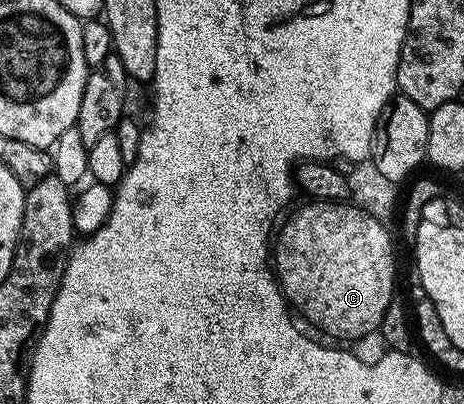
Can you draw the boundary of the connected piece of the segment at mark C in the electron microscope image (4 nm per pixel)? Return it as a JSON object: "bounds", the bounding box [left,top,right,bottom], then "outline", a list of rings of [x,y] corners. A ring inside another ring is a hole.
{"bounds":[271,201,395,339],"outline":[[[320,201],[306,202],[306,207],[301,207],[285,224],[281,227],[281,236],[276,236],[275,250],[272,252],[271,259],[275,264],[275,274],[277,281],[281,285],[282,291],[285,292],[286,300],[290,304],[297,303],[297,307],[318,327],[321,331],[326,331],[329,335],[334,335],[337,339],[361,339],[364,335],[369,335],[380,328],[383,321],[383,313],[387,313],[387,305],[395,297],[393,291],[393,243],[389,240],[389,231],[384,222],[369,216],[367,212],[361,211],[360,208],[350,205],[345,201],[336,203],[322,203]]]}

